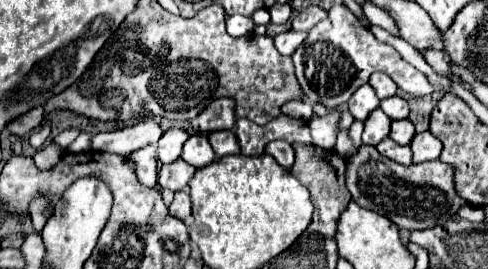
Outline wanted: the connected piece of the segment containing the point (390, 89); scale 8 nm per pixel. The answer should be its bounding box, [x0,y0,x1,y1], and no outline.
[369,73,397,99]

